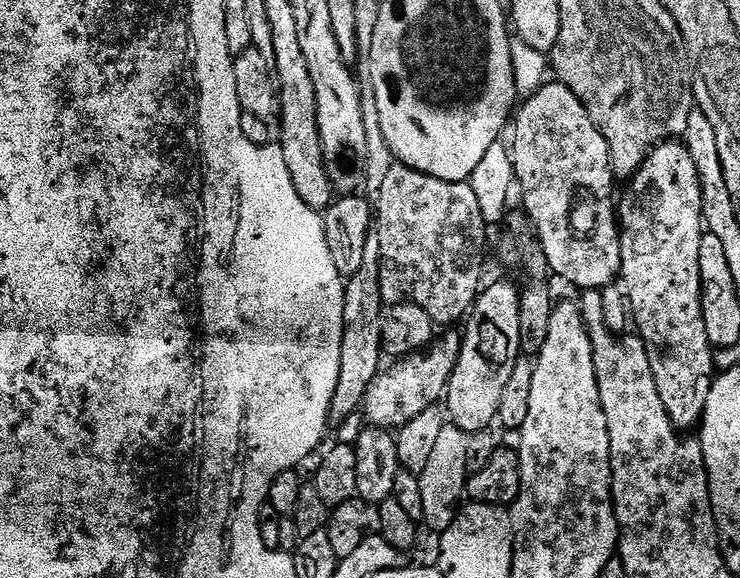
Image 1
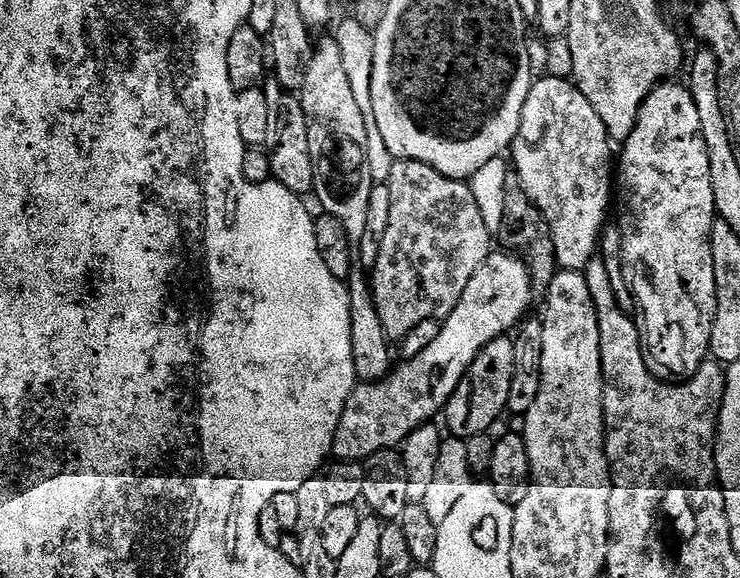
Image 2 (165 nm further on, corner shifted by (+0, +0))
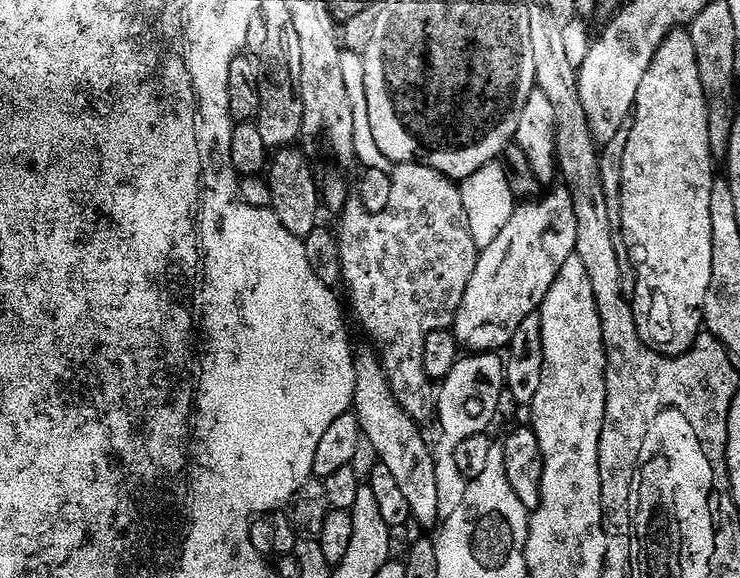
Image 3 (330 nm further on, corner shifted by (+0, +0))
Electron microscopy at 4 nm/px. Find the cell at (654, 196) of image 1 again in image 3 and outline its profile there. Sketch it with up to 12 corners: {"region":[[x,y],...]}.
{"region":[[692,33],[638,86],[620,160],[631,297],[681,356],[712,281],[708,103]]}

